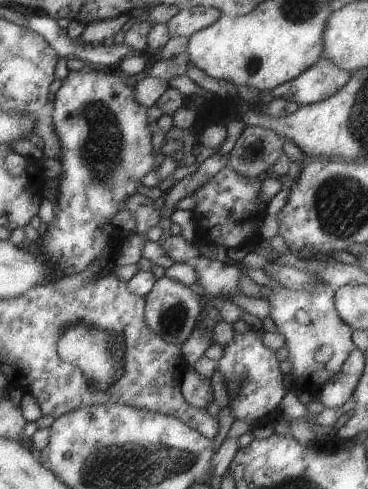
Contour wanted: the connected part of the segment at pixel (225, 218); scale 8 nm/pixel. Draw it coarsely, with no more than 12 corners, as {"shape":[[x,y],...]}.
{"shape":[[224,166],[193,192],[209,240],[256,246],[261,180]]}

